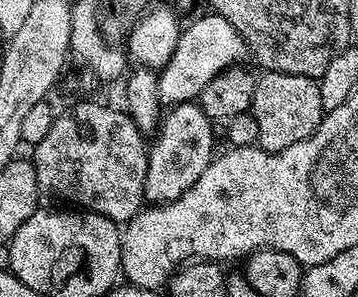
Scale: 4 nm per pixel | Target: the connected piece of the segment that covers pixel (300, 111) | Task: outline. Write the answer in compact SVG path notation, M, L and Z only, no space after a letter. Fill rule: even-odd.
M268 70L259 73L249 113L256 120L257 145L263 150L275 154L284 148L292 148L292 144L308 140L322 123L324 111L318 82L308 76L292 76L288 72Z

